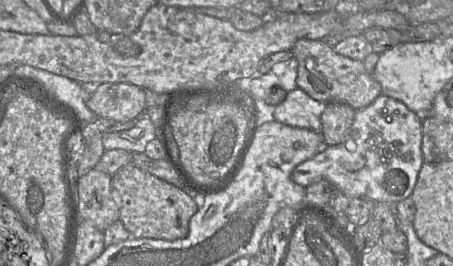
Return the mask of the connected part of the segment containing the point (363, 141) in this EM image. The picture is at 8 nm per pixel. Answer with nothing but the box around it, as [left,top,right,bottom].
[293,95,424,204]

